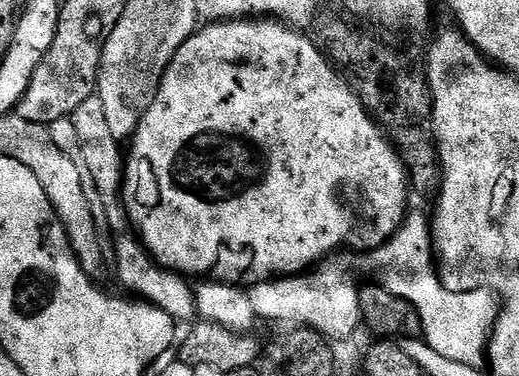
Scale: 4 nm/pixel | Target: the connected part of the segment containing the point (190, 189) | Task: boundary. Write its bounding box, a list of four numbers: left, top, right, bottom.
[121,17,408,285]

